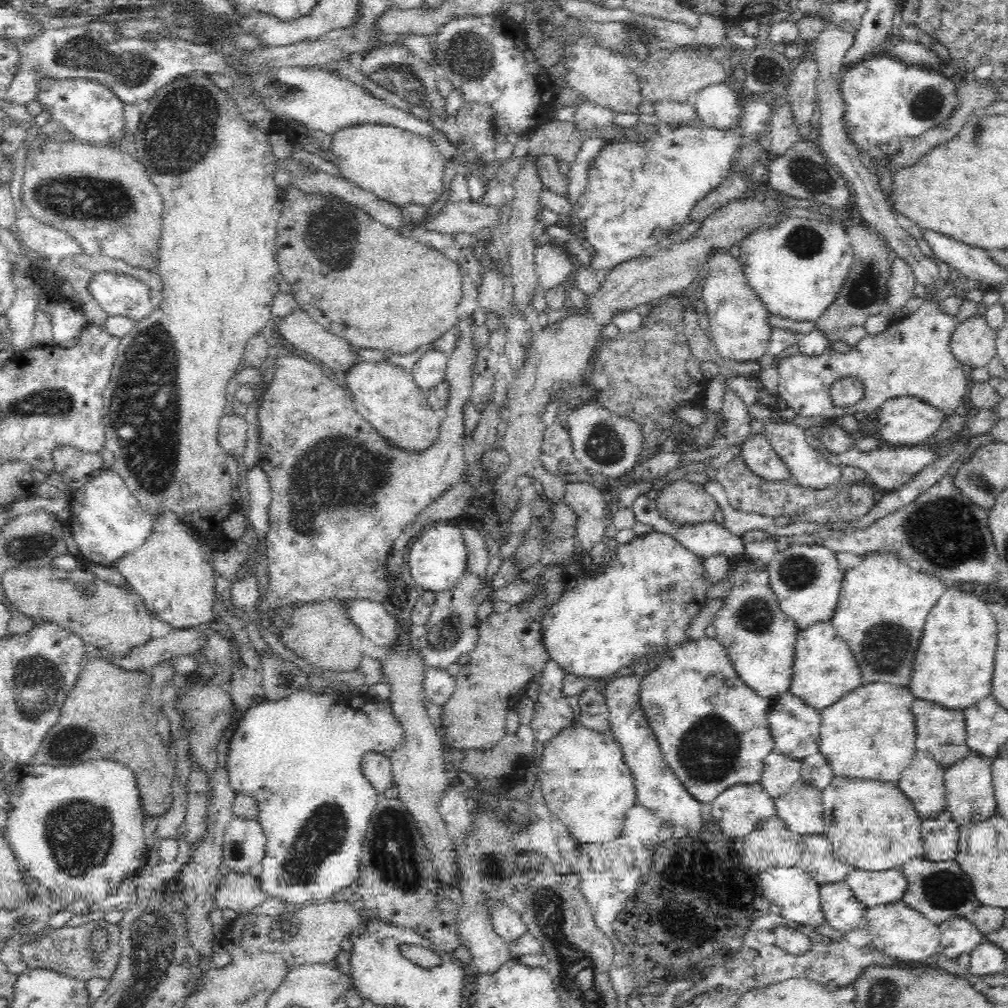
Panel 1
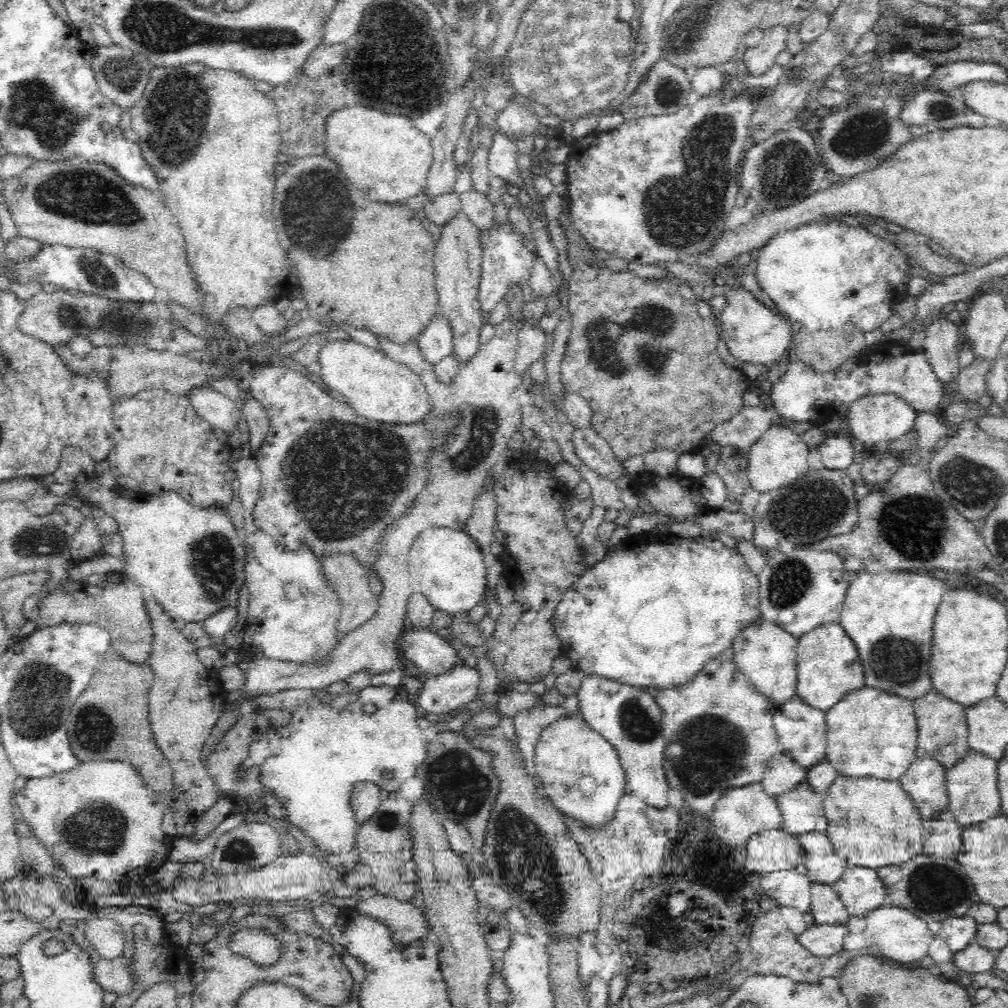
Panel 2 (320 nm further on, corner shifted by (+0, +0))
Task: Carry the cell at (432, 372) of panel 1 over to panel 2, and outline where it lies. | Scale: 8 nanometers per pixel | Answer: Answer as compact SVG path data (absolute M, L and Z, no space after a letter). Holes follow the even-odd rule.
M440 312L432 318L427 330L418 337L418 345L424 360L432 367L452 354L454 348L452 328L448 321L441 317Z

